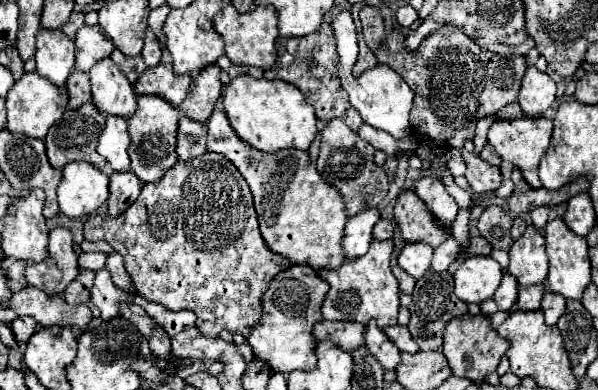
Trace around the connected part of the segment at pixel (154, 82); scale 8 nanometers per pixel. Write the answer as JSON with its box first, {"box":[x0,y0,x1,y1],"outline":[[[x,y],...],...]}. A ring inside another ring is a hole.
{"box":[134,48,192,108],"outline":[[[164,48],[164,58],[156,68],[144,70],[144,74],[138,78],[134,90],[136,94],[146,96],[160,96],[166,102],[170,102],[174,108],[182,104],[182,100],[188,94],[188,88],[192,84],[192,78],[188,76],[174,76],[170,54]]]}

